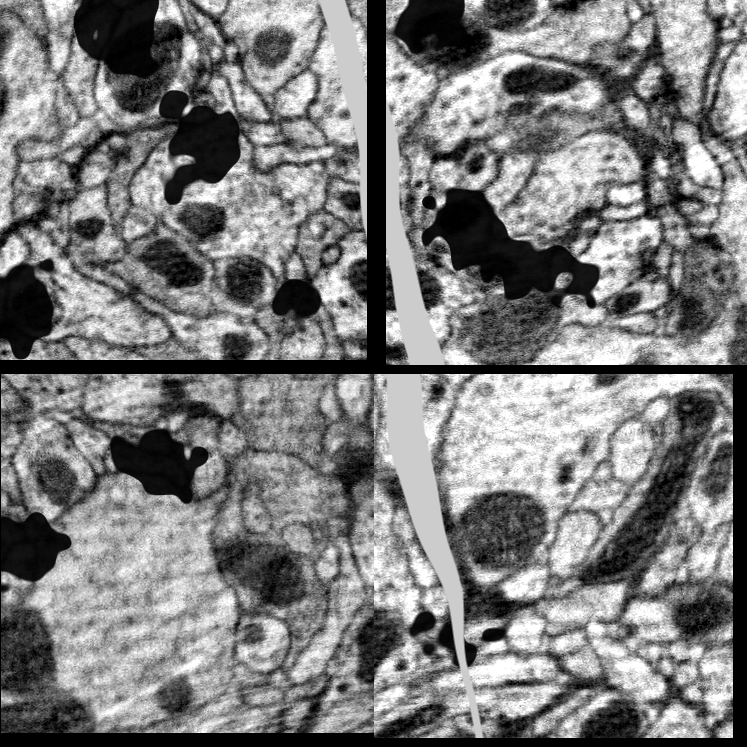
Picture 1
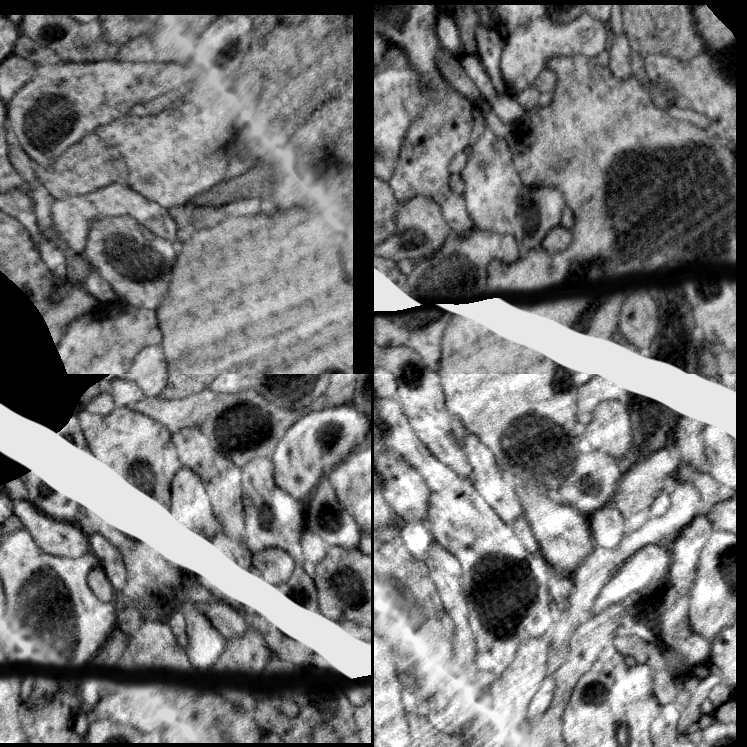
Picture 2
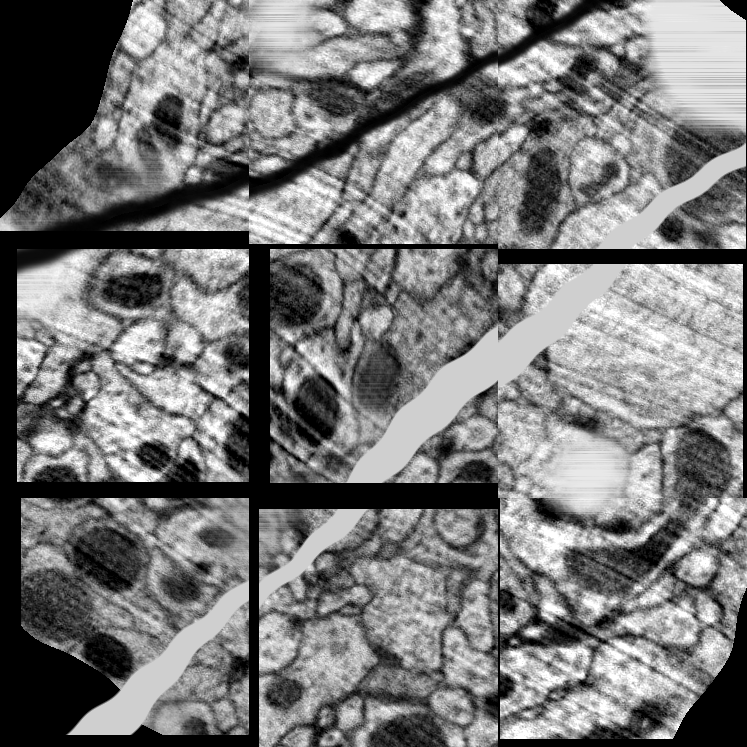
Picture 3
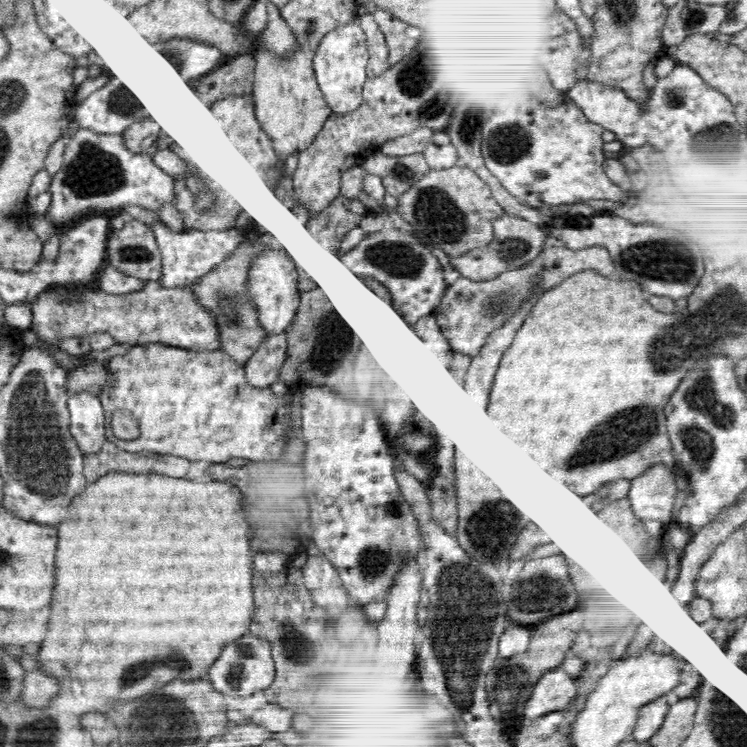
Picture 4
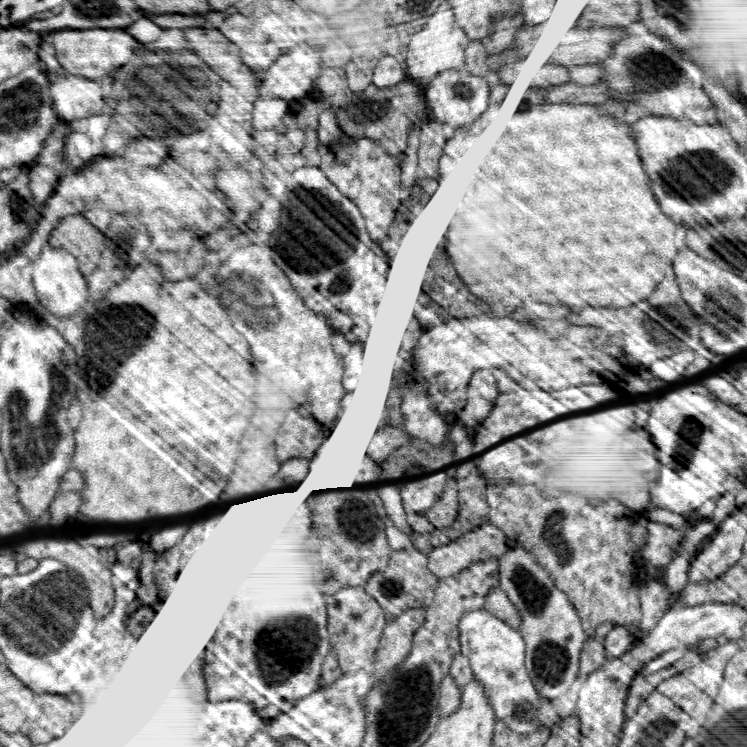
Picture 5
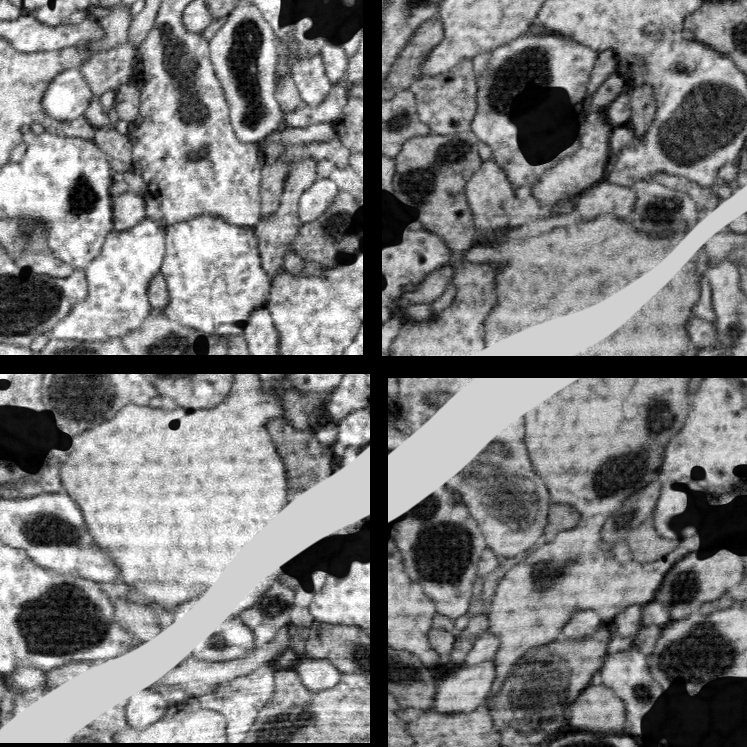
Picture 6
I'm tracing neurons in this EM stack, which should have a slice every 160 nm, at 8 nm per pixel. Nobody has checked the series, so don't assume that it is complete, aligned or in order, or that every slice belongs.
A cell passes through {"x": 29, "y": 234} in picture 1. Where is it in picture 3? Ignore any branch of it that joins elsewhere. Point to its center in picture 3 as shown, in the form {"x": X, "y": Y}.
{"x": 708, "y": 460}

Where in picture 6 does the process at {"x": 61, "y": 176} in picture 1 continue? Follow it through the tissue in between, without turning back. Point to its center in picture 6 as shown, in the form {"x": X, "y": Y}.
{"x": 118, "y": 302}

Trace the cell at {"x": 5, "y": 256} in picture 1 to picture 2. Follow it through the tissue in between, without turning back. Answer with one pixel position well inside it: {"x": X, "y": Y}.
{"x": 15, "y": 71}

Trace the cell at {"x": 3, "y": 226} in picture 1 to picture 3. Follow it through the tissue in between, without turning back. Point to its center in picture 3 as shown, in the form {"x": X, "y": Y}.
{"x": 639, "y": 707}

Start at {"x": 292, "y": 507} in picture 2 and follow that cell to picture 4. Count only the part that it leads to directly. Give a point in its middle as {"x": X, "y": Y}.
{"x": 421, "y": 92}

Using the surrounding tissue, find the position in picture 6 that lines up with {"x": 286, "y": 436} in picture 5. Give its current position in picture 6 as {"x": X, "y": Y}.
{"x": 450, "y": 295}

